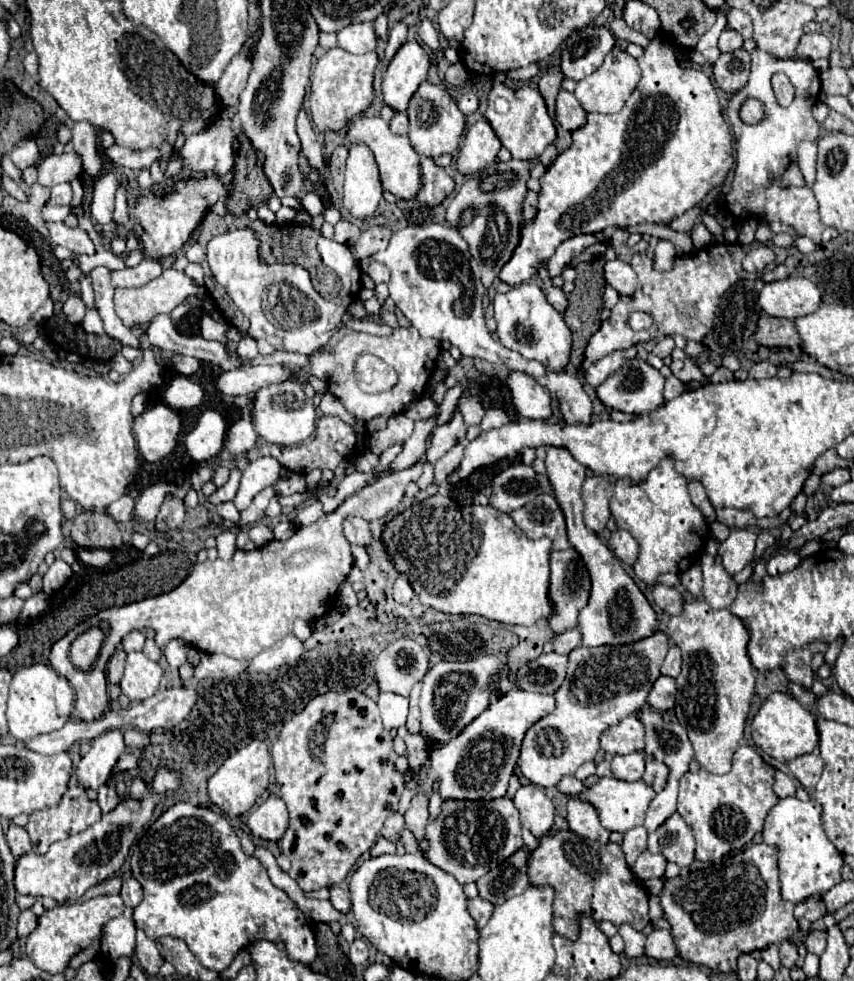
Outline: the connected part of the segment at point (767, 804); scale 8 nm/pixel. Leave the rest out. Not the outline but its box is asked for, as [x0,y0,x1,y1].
[676,746,778,862]

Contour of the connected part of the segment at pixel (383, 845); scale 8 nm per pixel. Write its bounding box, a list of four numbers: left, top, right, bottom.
[370,838,396,856]

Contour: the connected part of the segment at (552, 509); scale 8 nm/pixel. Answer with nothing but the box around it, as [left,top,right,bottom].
[512,494,570,550]

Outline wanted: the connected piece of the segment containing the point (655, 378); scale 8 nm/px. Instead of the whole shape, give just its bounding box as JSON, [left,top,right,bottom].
[596,358,664,414]

